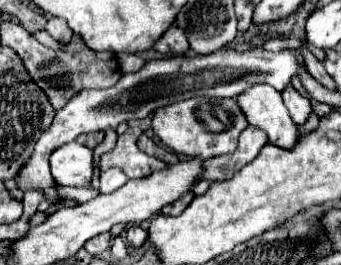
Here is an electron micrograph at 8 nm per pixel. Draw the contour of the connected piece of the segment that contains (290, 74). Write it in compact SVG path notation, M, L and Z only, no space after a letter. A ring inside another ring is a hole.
M252 48L248 52L234 52L234 50L220 50L206 56L170 56L160 60L150 60L144 64L142 70L134 74L122 74L116 86L106 90L82 90L72 96L72 100L60 108L54 116L50 130L42 134L42 138L34 146L34 154L30 162L18 172L18 186L22 190L46 190L46 200L56 202L60 196L54 190L54 178L50 174L48 158L50 154L66 144L76 140L84 132L98 132L106 128L116 128L122 120L136 120L146 118L160 106L174 104L178 100L188 100L194 96L238 96L246 86L254 82L266 82L274 86L278 92L296 78L298 66L304 64L298 50L282 50L278 54L266 52L262 48Z

